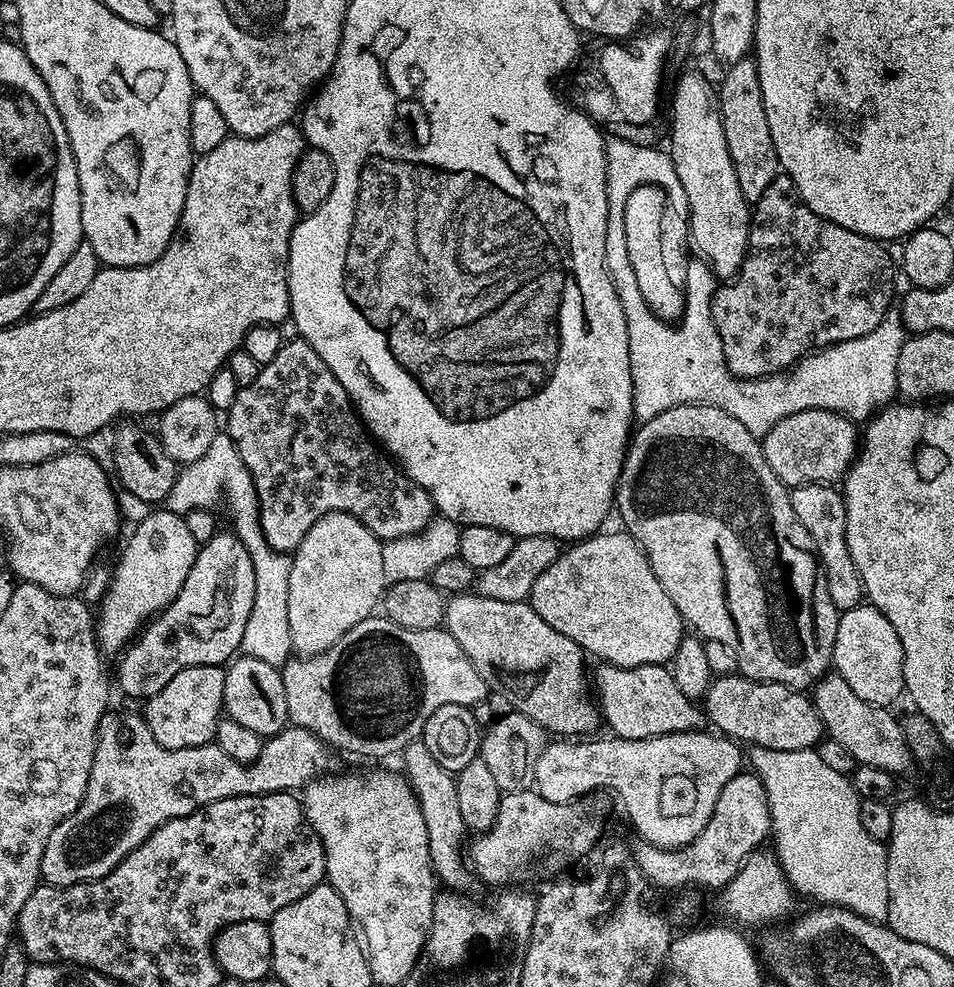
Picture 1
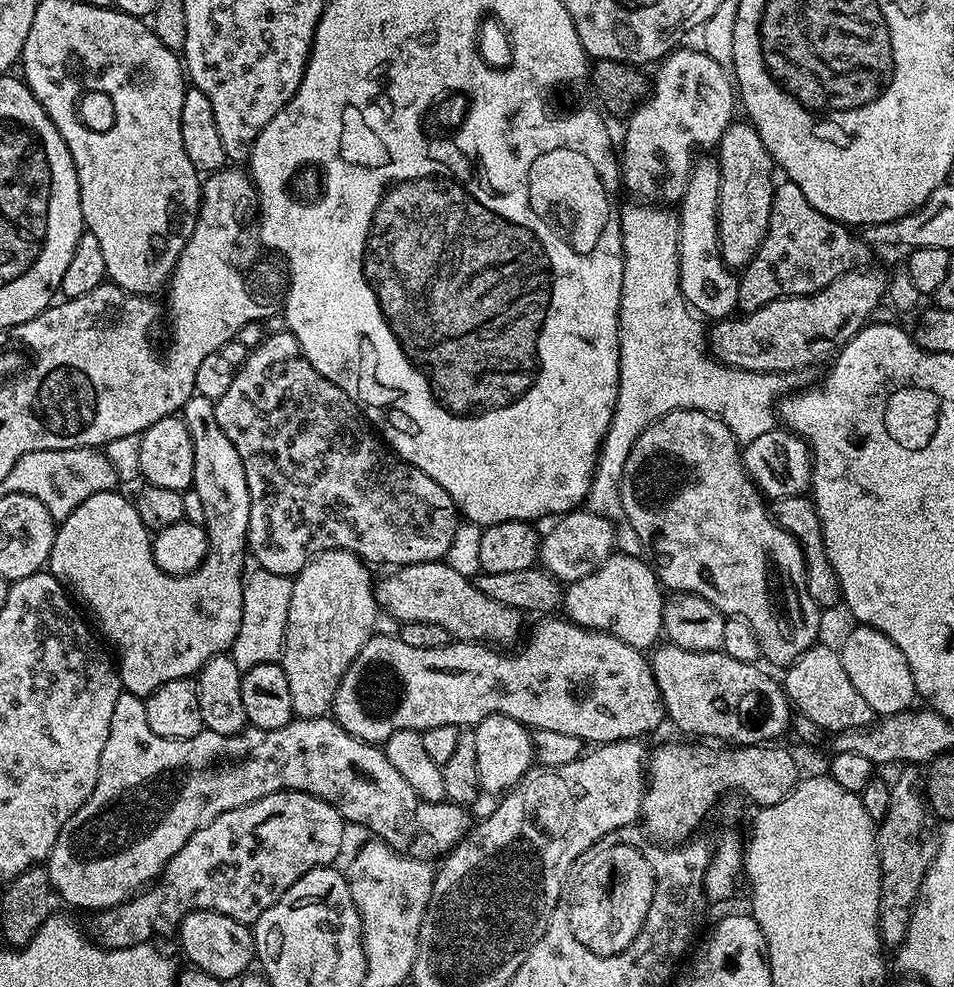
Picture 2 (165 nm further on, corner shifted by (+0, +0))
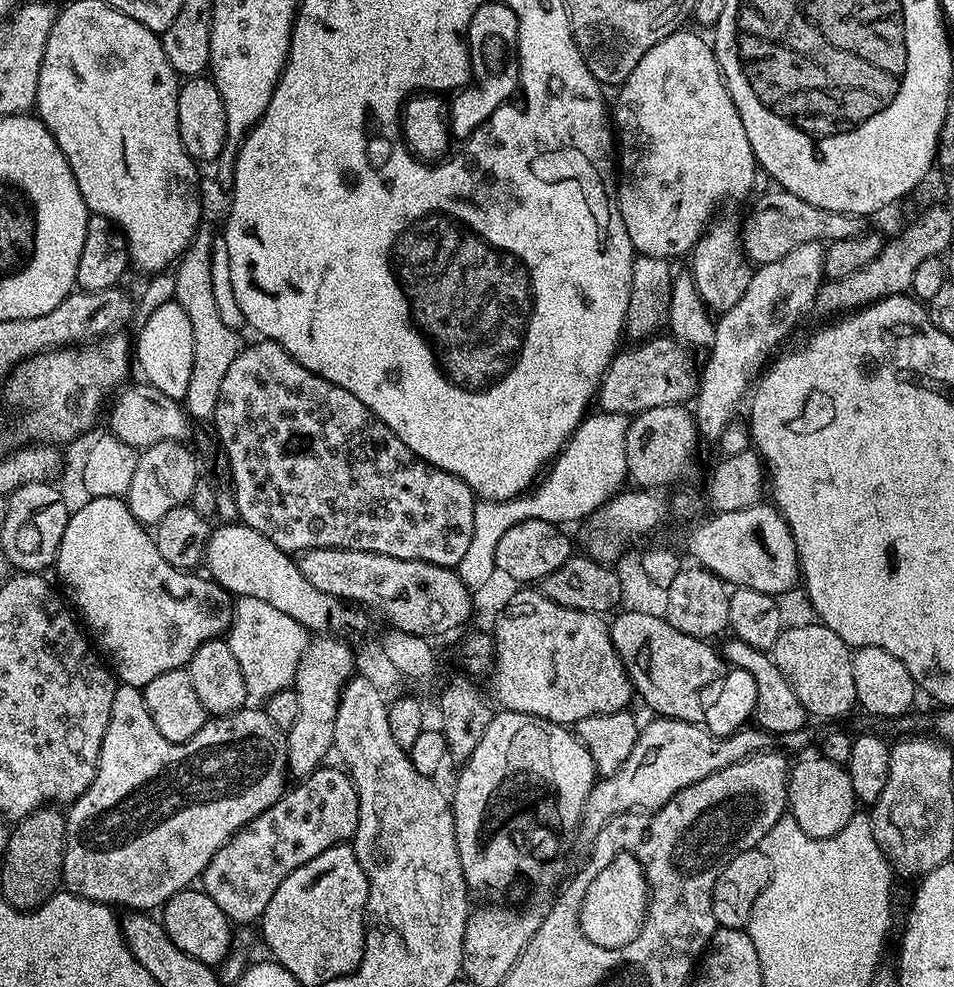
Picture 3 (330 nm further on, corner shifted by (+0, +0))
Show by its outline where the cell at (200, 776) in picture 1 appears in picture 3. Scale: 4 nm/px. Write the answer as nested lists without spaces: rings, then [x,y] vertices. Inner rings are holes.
[[[120,684],[114,694],[114,702],[110,705],[110,722],[106,726],[106,734],[102,738],[102,750],[98,758],[98,766],[94,774],[94,782],[76,800],[71,801],[72,808],[66,812],[64,853],[61,862],[62,884],[67,891],[76,896],[81,896],[87,900],[93,900],[99,904],[117,906],[121,904],[124,910],[156,910],[170,899],[176,892],[197,883],[196,879],[202,877],[208,872],[208,863],[210,858],[221,846],[223,846],[235,832],[245,828],[255,816],[262,814],[274,802],[278,802],[280,797],[286,791],[284,779],[289,779],[288,770],[288,741],[285,733],[265,714],[263,707],[245,706],[236,712],[231,712],[225,716],[212,716],[205,719],[202,730],[194,734],[186,742],[170,742],[158,734],[158,726],[150,718],[146,710],[146,702],[141,689],[130,686],[129,684]]]

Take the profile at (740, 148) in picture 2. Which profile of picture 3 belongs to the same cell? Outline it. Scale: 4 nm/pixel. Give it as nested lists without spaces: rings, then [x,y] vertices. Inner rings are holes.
[[[732,216],[713,219],[705,228],[703,236],[690,253],[692,269],[690,275],[698,294],[708,307],[709,313],[721,314],[733,309],[750,285],[753,265],[744,255],[744,237],[741,225]]]

